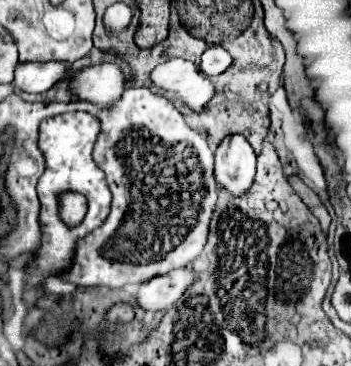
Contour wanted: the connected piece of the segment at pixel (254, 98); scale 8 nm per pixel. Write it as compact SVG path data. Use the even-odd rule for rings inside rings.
M253 16L243 34L235 40L223 42L223 46L229 50L233 62L223 78L211 78L215 96L209 106L201 114L185 110L185 114L189 112L189 126L193 130L207 130L213 144L219 144L227 134L243 134L253 150L259 152L269 128L269 96L281 86L281 68L285 62L283 48L275 46L269 38L263 26L263 16Z

